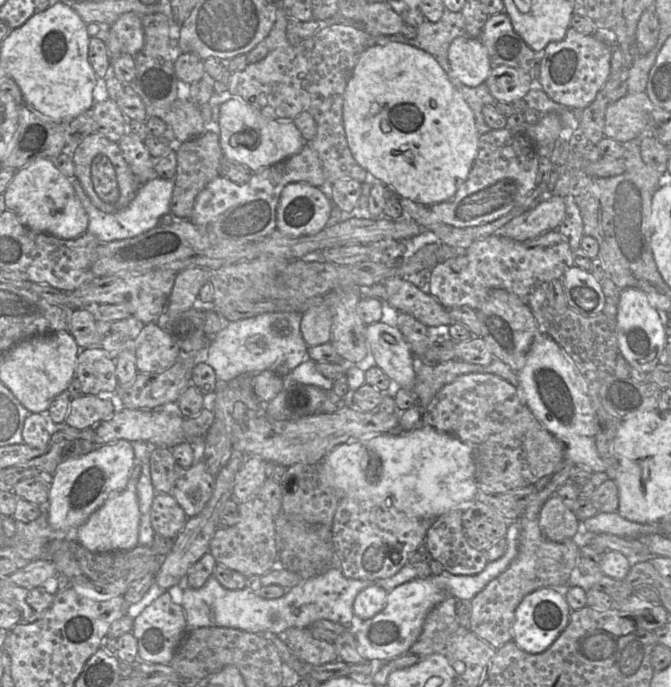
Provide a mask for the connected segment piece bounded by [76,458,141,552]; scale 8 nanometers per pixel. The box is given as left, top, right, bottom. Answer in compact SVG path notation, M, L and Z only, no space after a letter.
M135 458L135 465L125 489L108 499L84 524L76 529L77 541L83 547L92 552L112 552L131 550L138 545L140 510L136 486L140 472L141 466L136 463Z

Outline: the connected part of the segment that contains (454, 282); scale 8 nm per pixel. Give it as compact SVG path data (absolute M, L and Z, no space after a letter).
M557 229L526 241L493 234L435 265L431 269L427 291L447 309L468 306L477 310L489 292L497 288L515 294L531 309L540 309L546 305L549 283L562 279L565 271L573 265L573 251Z

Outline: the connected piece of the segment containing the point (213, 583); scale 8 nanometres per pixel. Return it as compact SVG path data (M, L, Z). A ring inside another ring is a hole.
M409 562L390 577L365 580L345 577L336 565L318 576L303 580L297 586L288 589L280 598L264 599L248 587L240 590L226 589L214 576L210 576L201 588L188 587L184 591L181 606L185 612L188 630L200 627L227 627L256 634L270 632L279 635L292 627L308 628L313 622L321 619L347 625L353 619L353 603L362 589L378 585L389 592L416 578L416 569Z

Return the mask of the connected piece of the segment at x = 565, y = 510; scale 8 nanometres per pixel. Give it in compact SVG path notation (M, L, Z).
M556 494L542 506L538 524L550 541L558 543L578 539L583 531L581 521Z

